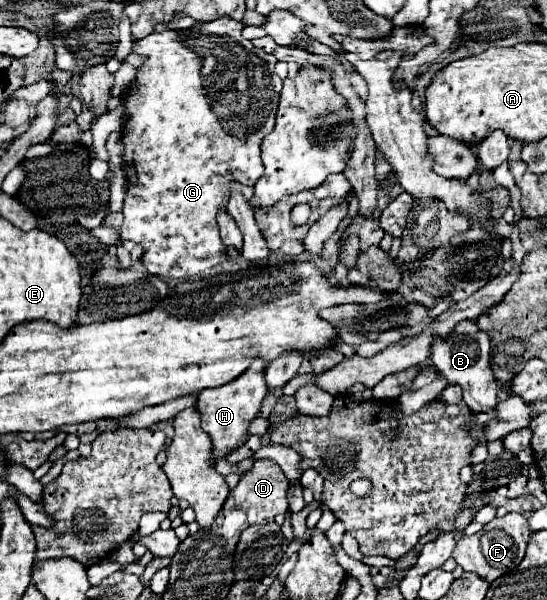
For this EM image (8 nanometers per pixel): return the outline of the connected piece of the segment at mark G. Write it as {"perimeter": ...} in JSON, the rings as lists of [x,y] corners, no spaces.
{"perimeter":[[[176,18],[170,24],[156,26],[156,30],[150,36],[136,40],[134,52],[144,54],[148,60],[142,68],[138,68],[136,82],[130,86],[128,96],[124,98],[128,118],[126,118],[126,126],[122,130],[122,140],[124,140],[124,170],[128,176],[128,190],[126,190],[126,200],[124,200],[124,208],[122,208],[122,214],[124,214],[122,238],[132,240],[134,244],[140,244],[144,248],[142,264],[146,266],[146,270],[150,274],[160,276],[160,278],[192,278],[192,276],[198,276],[204,270],[220,264],[226,258],[226,246],[220,240],[216,216],[220,210],[226,212],[226,206],[230,200],[230,182],[254,186],[254,182],[262,174],[260,142],[274,128],[278,98],[282,92],[282,80],[274,72],[276,56],[256,48],[250,40],[246,40],[242,36],[242,24],[238,20],[232,20],[232,18],[220,18],[214,22],[206,22],[206,24],[190,20],[190,18]]]}

